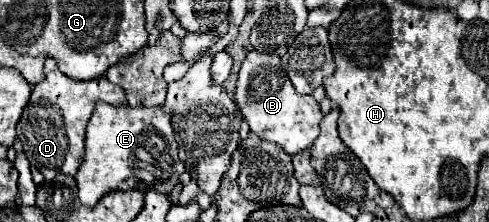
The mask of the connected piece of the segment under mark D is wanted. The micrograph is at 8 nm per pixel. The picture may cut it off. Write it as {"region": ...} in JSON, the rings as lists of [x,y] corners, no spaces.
{"region":[[[53,58],[45,60],[45,80],[33,86],[29,104],[25,106],[17,124],[17,136],[23,144],[25,156],[29,164],[45,176],[45,180],[53,180],[57,172],[67,172],[71,176],[77,174],[79,166],[83,164],[85,128],[93,106],[99,100],[121,106],[125,104],[125,90],[109,82],[105,76],[97,80],[75,80],[63,74]]]}

